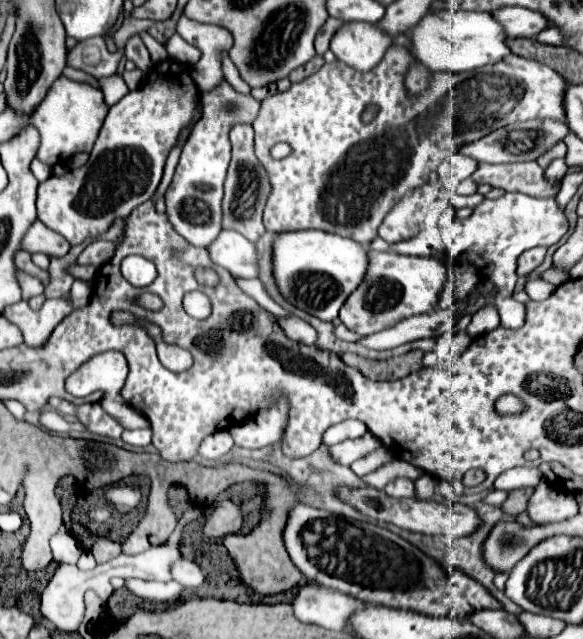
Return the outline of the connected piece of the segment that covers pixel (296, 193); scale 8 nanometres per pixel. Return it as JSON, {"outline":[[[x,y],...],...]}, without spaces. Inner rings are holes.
{"outline":[[[395,44],[391,48],[387,48],[387,56],[383,56],[383,60],[371,70],[371,72],[355,72],[355,68],[335,60],[331,64],[325,64],[319,72],[315,72],[313,76],[309,76],[307,80],[301,80],[299,84],[291,84],[289,90],[273,94],[269,98],[265,98],[261,102],[261,112],[259,118],[253,122],[255,128],[255,154],[261,160],[261,164],[265,166],[265,170],[269,172],[269,180],[273,184],[273,192],[267,200],[265,206],[265,214],[263,214],[263,222],[265,228],[269,232],[289,232],[289,230],[307,230],[307,228],[315,228],[315,230],[323,230],[323,232],[331,232],[331,234],[339,234],[339,236],[347,236],[363,246],[369,246],[375,238],[377,238],[377,228],[383,222],[383,218],[387,216],[387,212],[393,208],[395,202],[399,202],[407,192],[421,188],[423,184],[431,182],[437,178],[437,166],[439,162],[453,154],[455,150],[459,150],[463,144],[469,144],[471,140],[479,140],[483,136],[487,136],[487,132],[493,132],[495,128],[503,128],[507,124],[513,122],[523,122],[523,120],[531,120],[531,118],[555,118],[555,120],[563,120],[565,122],[565,110],[563,110],[563,92],[565,92],[565,80],[551,68],[547,68],[545,64],[539,64],[537,60],[531,58],[523,58],[523,56],[507,56],[507,60],[499,62],[499,64],[487,64],[487,68],[475,68],[471,72],[433,72],[429,88],[419,92],[419,94],[409,94],[405,88],[405,76],[411,68],[411,64],[415,62],[413,54],[407,52],[407,48],[395,48]],[[367,104],[377,104],[379,106],[379,114],[373,122],[365,124],[361,122],[361,112],[365,110]],[[279,142],[287,142],[293,146],[293,154],[285,160],[273,160],[271,158],[271,148]]]}

